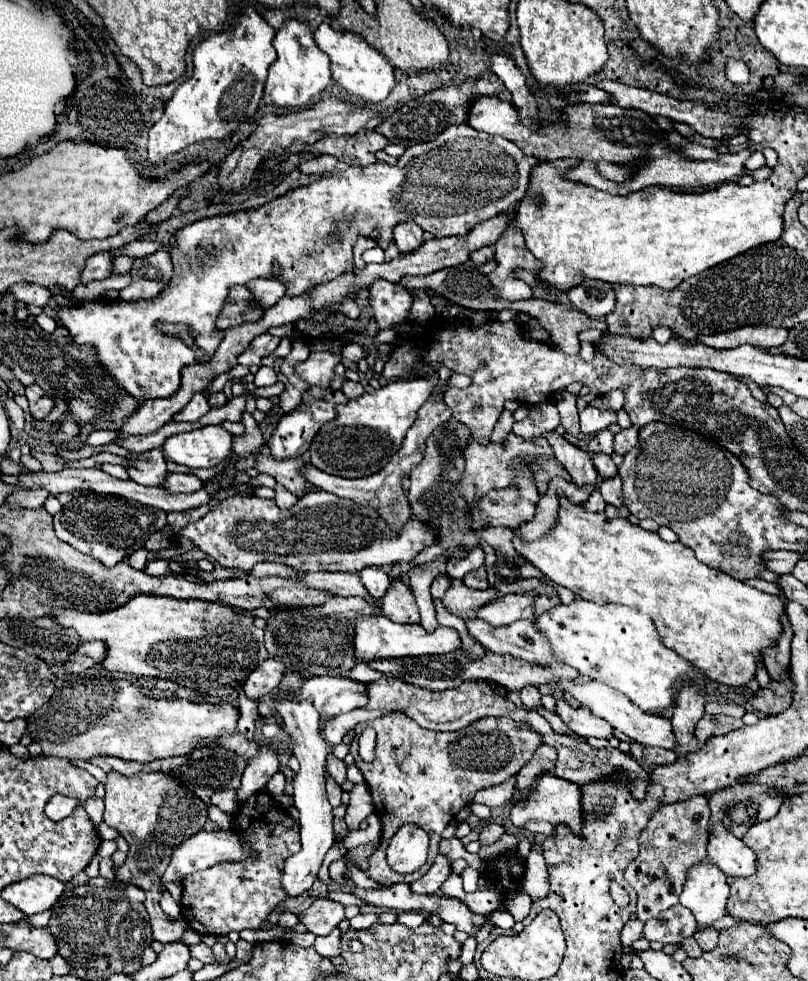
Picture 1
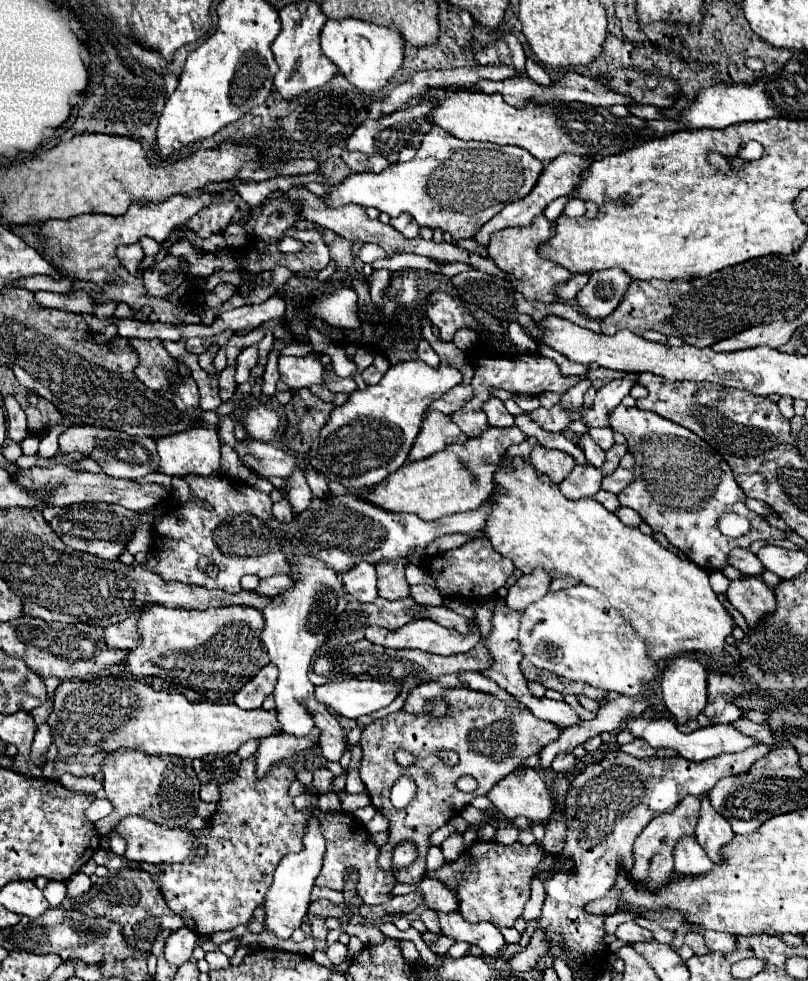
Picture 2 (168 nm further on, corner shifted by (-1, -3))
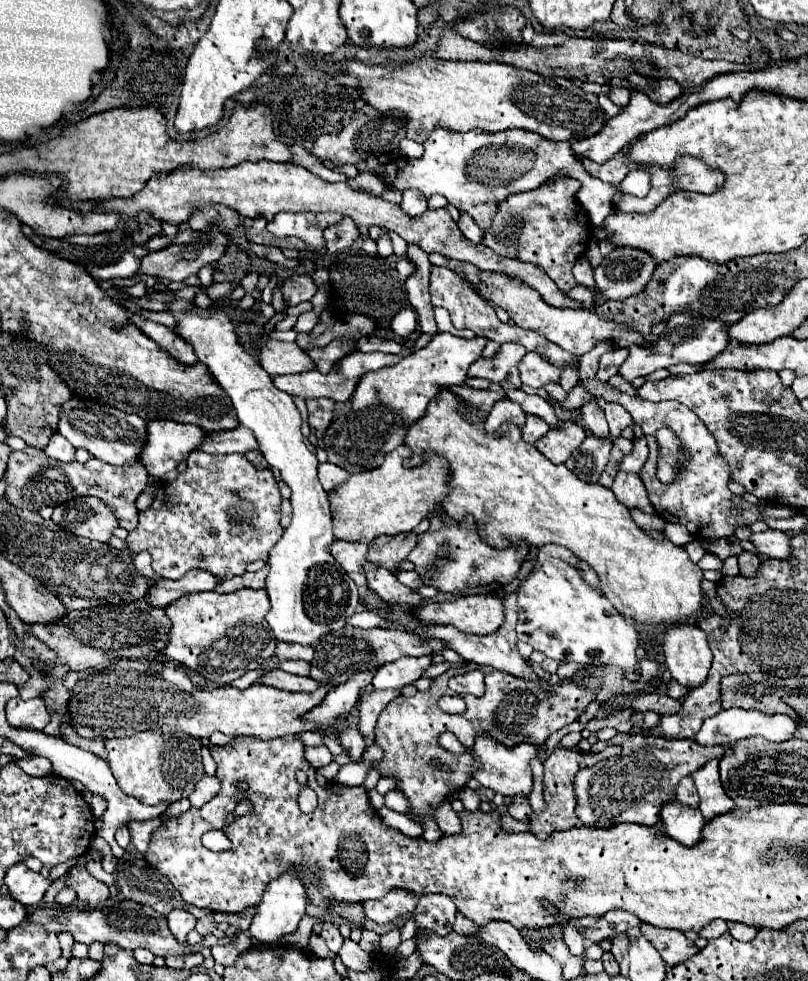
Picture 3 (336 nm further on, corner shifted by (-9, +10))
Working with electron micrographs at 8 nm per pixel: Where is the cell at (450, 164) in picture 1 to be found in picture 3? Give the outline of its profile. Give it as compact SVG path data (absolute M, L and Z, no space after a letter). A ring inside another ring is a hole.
M434 128L428 140L424 142L424 156L422 158L396 158L388 164L380 164L376 156L370 156L368 170L384 182L384 186L394 190L420 190L424 198L434 194L442 194L448 204L456 206L460 212L472 216L472 220L482 228L488 230L492 220L498 212L498 204L504 202L508 196L534 190L542 182L546 182L556 172L566 172L570 178L576 178L582 188L578 190L578 202L586 210L590 222L594 226L602 226L604 218L614 210L612 198L616 192L632 194L644 198L650 190L650 172L648 170L632 170L620 186L610 186L594 176L590 176L582 162L574 158L570 150L570 142L548 142L538 134L526 130L502 130L502 132L454 132L448 128Z

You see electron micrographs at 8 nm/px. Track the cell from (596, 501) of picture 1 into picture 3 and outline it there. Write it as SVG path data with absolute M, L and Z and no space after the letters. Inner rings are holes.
M618 472L612 484L612 492L616 494L616 498L626 506L626 508L640 508L646 514L654 514L652 504L648 502L644 484L640 482L638 474L624 474Z

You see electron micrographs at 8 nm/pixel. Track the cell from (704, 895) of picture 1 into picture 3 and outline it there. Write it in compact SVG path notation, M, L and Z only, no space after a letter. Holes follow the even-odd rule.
M670 800L662 810L662 822L668 830L668 836L684 846L696 846L702 842L704 818L700 810L680 806L680 802Z

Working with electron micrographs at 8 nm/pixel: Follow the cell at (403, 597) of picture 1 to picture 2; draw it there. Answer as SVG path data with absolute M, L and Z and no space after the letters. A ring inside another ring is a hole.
M376 563L376 575L378 575L378 595L396 601L408 597L408 583L404 577L404 569L408 563Z

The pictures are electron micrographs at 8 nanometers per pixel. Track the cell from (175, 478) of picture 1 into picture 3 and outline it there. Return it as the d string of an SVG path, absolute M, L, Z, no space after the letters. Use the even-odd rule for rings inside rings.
M32 446L12 452L8 460L8 468L4 474L8 488L4 498L8 498L14 506L24 506L28 510L38 512L42 506L58 506L60 502L66 502L74 496L98 496L108 506L112 506L114 514L120 518L120 526L126 530L134 530L138 524L138 510L136 510L136 498L144 490L148 482L148 472L144 472L142 466L112 466L98 458L90 458L88 462L60 462L54 458L48 458L44 450L36 450Z

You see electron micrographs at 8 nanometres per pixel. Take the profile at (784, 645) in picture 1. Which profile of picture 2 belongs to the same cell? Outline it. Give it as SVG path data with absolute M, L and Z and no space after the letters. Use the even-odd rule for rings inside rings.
M752 575L730 581L726 597L750 625L756 625L762 615L772 613L776 607L774 591L760 577Z

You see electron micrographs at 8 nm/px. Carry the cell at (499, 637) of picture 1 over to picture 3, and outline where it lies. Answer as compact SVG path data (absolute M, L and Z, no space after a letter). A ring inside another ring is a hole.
M366 566L366 574L368 574L368 588L374 590L384 602L388 604L400 604L400 606L416 606L420 602L424 602L426 598L422 594L418 594L416 590L400 584L392 572L388 570L380 570L380 566Z

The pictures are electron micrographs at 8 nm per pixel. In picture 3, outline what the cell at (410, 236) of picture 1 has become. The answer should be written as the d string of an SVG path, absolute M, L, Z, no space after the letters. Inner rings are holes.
M406 190L404 196L402 196L402 204L400 204L400 208L402 208L408 216L412 216L412 218L422 216L422 214L428 210L428 206L426 206L426 198L424 198L418 190Z

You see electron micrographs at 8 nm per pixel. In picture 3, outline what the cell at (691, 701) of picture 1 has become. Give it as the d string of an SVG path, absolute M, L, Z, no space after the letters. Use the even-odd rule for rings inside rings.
M676 626L666 630L664 642L666 668L676 682L686 688L698 688L708 678L712 652L706 642L706 634L698 626Z

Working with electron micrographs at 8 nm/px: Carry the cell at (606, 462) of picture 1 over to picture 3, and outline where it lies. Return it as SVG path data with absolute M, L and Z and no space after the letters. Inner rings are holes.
M590 402L590 404L584 404L582 406L582 420L584 424L590 428L590 432L598 438L608 438L610 432L608 432L608 422L604 418L604 412L598 408L596 402Z

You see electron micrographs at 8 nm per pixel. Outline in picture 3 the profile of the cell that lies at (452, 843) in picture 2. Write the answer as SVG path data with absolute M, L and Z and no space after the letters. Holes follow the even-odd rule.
M446 800L438 810L436 810L436 822L444 834L456 834L462 830L458 814L452 810L450 802Z

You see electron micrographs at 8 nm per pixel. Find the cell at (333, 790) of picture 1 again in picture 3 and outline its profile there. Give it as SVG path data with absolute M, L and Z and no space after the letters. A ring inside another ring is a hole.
M316 746L316 748L306 748L306 758L310 760L310 764L314 768L320 768L320 766L326 766L334 760L334 756L330 754L330 750L326 746Z

